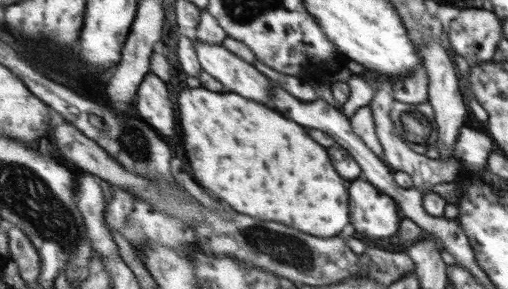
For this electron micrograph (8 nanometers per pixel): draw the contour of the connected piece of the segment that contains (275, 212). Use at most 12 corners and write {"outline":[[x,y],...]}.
{"outline":[[240,95],[175,98],[200,187],[316,237],[348,187],[302,125]]}

